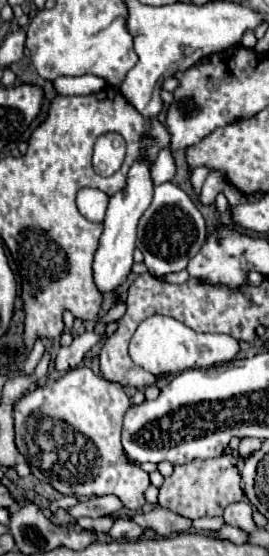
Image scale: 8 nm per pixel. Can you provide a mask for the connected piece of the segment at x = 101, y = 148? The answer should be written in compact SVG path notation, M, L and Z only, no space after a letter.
M105 133L95 141L93 167L99 175L113 175L123 163L123 143L113 143L113 133Z

